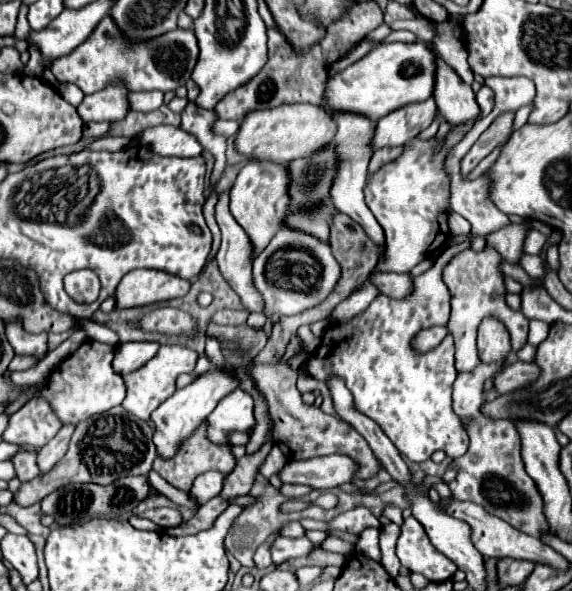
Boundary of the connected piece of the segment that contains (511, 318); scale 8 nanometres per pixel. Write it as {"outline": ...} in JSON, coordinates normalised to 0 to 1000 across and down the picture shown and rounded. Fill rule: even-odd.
{"outline":[[[850,416],[850,423],[843,423],[843,426],[811,423],[776,453],[776,477],[790,501],[787,504],[790,528],[787,528],[783,548],[773,555],[780,558],[780,565],[787,565],[794,572],[794,589],[797,589],[794,616],[797,616],[801,629],[815,629],[815,626],[829,623],[832,616],[839,616],[836,592],[832,592],[832,552],[839,548],[839,538],[846,538],[846,531],[867,531],[867,538],[878,538],[881,552],[892,562],[899,592],[909,592],[909,585],[920,582],[923,538],[916,538],[916,531],[885,518],[881,467],[878,467],[874,450],[878,450],[878,433],[864,420]]]}

